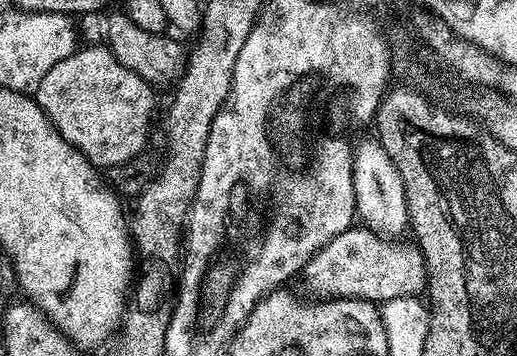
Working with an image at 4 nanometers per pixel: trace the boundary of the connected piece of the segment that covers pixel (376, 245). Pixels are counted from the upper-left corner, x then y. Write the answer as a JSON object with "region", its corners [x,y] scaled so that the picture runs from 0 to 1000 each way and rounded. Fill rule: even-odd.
{"region":[[[685,632],[652,657],[598,728],[586,764],[588,784],[613,829],[708,840],[737,857],[776,831],[816,826],[828,792],[828,750],[812,694],[801,680],[758,671],[704,632]]]}

